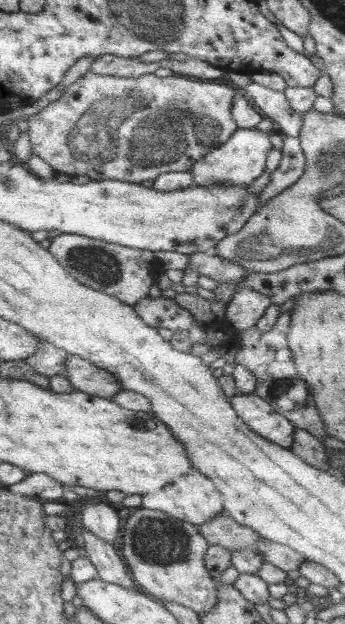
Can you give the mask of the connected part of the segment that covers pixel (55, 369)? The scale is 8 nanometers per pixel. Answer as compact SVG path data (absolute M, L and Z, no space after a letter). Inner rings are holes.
M39 338L39 349L31 356L25 357L24 361L48 379L55 374L66 377L65 360L68 355L66 350Z

